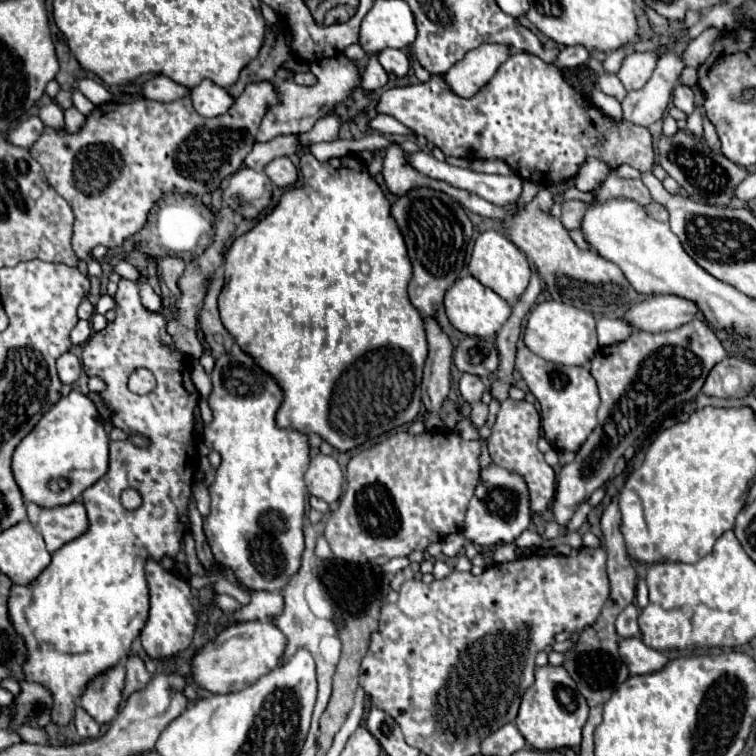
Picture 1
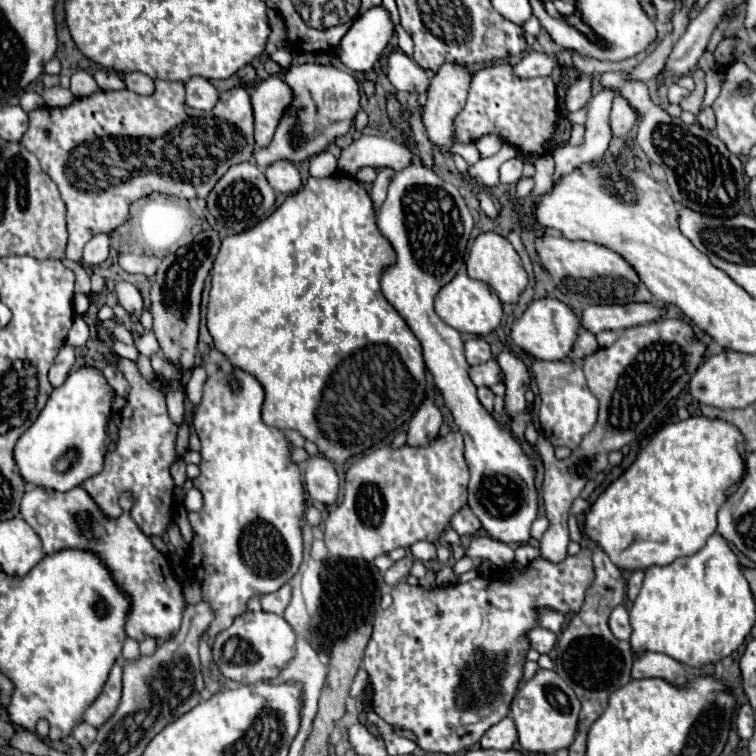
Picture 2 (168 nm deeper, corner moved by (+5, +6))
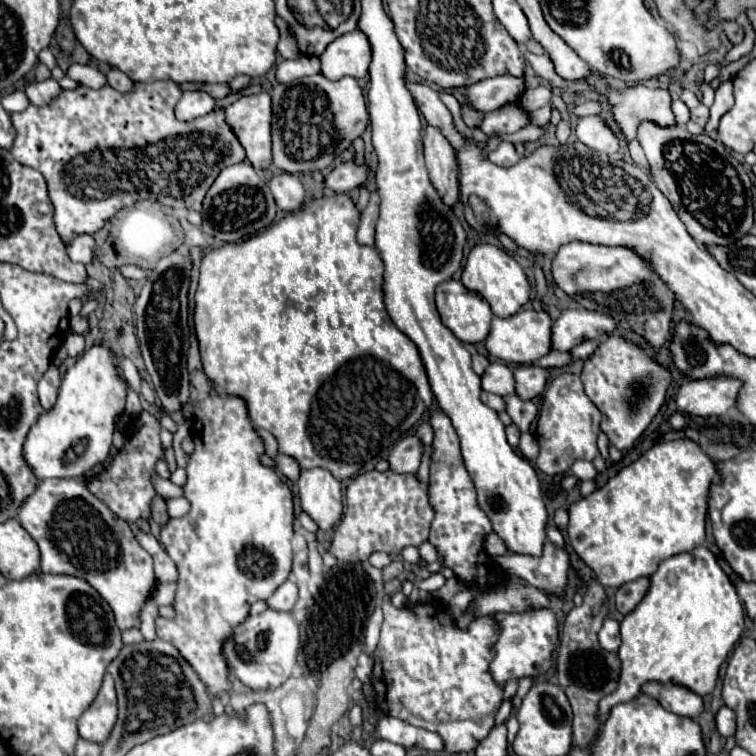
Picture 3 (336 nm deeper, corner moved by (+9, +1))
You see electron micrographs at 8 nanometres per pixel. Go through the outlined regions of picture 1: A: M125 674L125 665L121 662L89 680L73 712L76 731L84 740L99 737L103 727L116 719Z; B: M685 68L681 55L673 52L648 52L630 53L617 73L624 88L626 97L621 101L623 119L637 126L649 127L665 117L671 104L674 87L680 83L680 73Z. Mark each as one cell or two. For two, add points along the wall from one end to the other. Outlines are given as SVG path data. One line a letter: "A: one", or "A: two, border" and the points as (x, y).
A: two, border (78, 703), (90, 715), (102, 727)
B: two, border (662, 52), (656, 59), (653, 71), (645, 84), (638, 89), (629, 89), (627, 91)

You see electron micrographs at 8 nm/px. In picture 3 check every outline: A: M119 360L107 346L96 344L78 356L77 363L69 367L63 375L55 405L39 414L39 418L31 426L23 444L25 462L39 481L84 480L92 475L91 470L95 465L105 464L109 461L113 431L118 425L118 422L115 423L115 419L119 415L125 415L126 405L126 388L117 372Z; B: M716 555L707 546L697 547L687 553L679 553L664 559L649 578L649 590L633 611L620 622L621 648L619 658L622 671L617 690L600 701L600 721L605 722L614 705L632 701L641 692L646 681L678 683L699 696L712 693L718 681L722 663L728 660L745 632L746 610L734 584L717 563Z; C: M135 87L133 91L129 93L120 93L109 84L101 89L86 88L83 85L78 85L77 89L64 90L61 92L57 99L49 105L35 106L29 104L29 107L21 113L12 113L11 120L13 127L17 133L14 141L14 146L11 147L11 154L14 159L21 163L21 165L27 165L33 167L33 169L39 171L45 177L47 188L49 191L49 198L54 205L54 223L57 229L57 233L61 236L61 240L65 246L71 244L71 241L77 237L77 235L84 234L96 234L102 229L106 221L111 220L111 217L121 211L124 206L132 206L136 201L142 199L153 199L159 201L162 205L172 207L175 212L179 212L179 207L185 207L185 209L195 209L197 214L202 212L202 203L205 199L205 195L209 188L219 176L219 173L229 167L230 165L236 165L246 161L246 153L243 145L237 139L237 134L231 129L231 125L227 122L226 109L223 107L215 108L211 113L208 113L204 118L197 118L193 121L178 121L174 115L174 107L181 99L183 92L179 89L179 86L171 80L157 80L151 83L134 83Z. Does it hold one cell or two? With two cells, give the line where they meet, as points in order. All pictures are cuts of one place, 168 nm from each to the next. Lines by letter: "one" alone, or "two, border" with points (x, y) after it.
A: one
B: one
C: one

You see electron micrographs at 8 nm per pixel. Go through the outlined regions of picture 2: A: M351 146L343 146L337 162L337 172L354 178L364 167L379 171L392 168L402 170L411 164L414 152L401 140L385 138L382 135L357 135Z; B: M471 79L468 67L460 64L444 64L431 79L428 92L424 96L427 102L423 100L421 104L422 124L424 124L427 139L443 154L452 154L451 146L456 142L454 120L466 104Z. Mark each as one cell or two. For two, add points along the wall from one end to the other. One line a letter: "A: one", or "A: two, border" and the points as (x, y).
A: one
B: one

